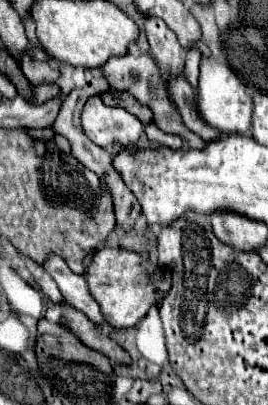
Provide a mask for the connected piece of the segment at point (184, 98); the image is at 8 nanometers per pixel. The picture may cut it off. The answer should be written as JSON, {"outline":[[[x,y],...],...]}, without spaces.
{"outline":[[[179,75],[171,77],[169,79],[169,91],[171,91],[171,97],[173,97],[187,129],[197,133],[205,141],[217,139],[221,135],[219,131],[211,131],[211,127],[203,127],[203,123],[199,123],[199,117],[195,115],[195,89],[191,87],[191,83],[187,79],[183,79]]]}

